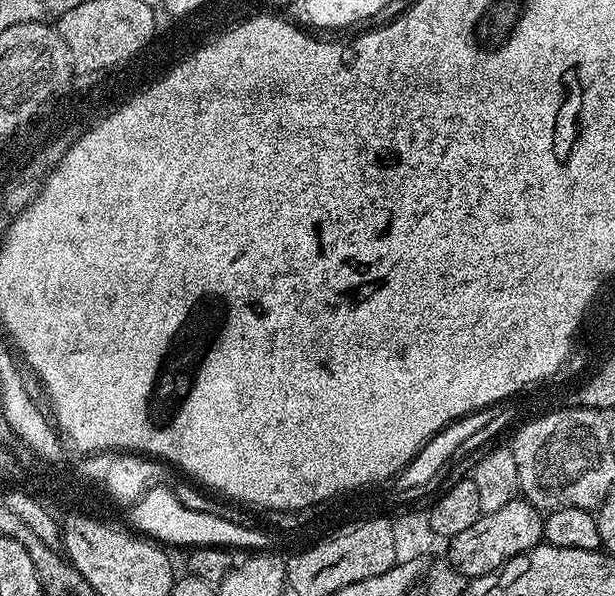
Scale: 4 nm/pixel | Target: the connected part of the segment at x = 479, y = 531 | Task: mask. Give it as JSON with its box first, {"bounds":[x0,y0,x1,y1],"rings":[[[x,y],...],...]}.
{"bounds":[445,499,544,579],"rings":[[[526,499],[506,503],[499,511],[484,513],[461,535],[450,538],[445,557],[461,575],[468,579],[484,577],[502,569],[510,557],[521,555],[543,541],[544,514]]]}

